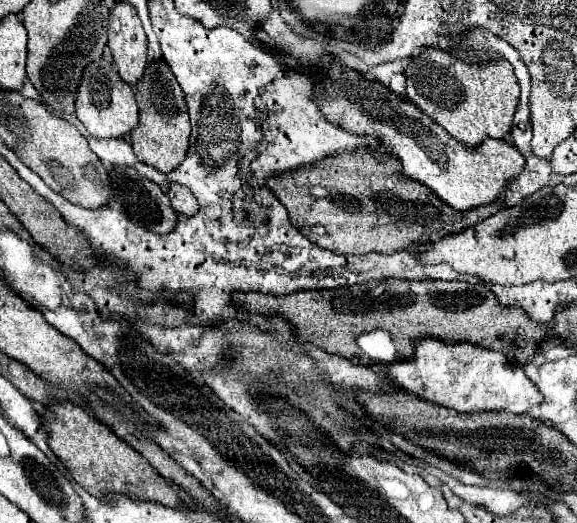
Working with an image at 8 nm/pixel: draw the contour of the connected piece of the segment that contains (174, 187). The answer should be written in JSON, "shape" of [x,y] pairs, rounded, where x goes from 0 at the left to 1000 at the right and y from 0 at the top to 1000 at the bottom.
{"shape":[[[293,350],[289,377],[307,407],[314,407],[314,411],[341,407],[341,380],[324,358],[314,358],[310,350]]]}

